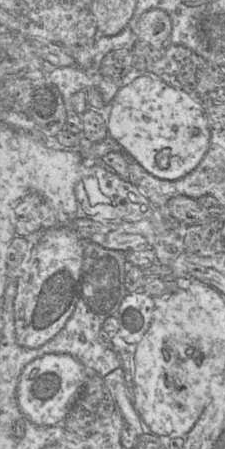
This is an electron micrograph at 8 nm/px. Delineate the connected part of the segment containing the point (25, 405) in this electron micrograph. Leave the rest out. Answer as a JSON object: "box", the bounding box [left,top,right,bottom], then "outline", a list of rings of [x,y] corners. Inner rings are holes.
{"box":[16,354,87,425],"outline":[[[45,354],[25,366],[18,381],[16,397],[22,414],[36,425],[61,423],[79,397],[87,369],[69,354]]]}

